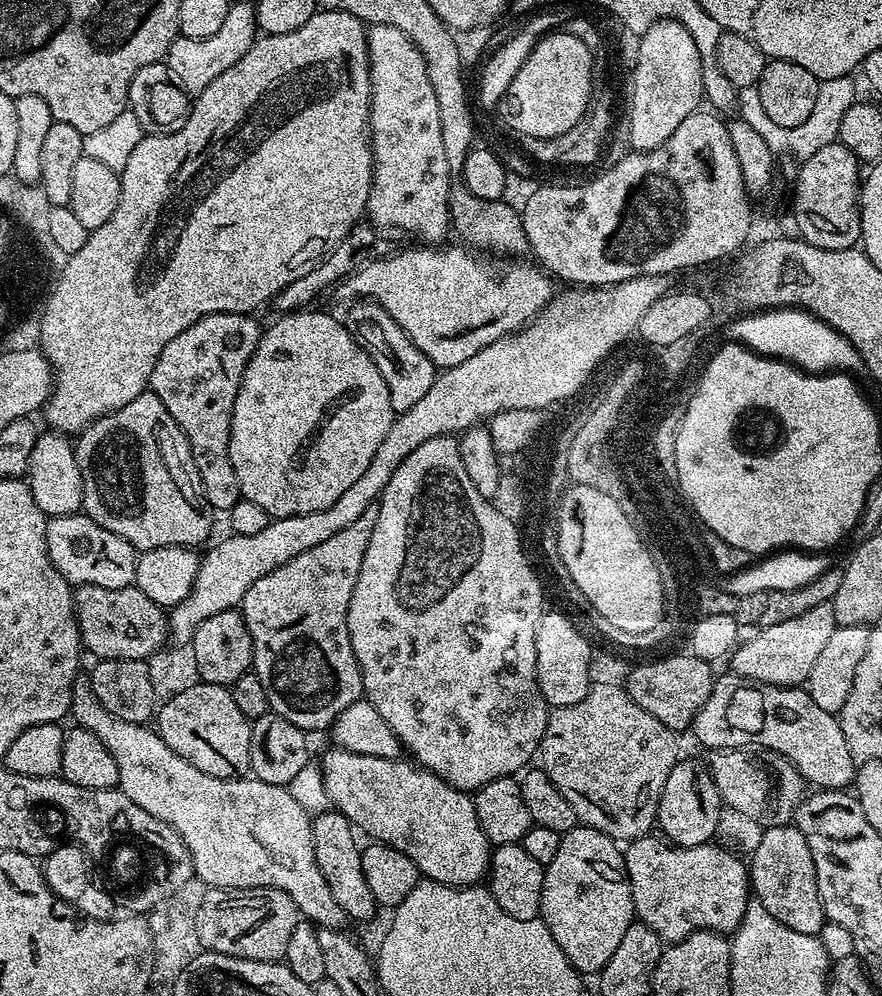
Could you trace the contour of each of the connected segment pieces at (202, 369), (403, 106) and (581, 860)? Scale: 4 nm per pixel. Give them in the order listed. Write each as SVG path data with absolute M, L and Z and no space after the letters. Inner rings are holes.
M219 312L202 317L194 322L194 326L182 330L178 338L166 342L158 362L154 362L150 381L150 391L160 399L162 406L166 406L166 410L170 410L170 418L174 418L188 440L186 452L192 455L200 488L208 499L207 507L217 508L220 514L227 514L242 498L238 478L234 478L234 466L230 466L230 418L242 374L260 341L261 325L256 325L252 319L251 315L238 312Z
M374 24L367 33L368 74L372 83L372 107L368 110L372 185L366 216L373 225L401 228L417 236L417 241L436 246L450 232L448 193L454 187L446 166L446 150L442 150L438 98L434 98L424 56L402 30L389 24Z
M587 826L563 833L554 860L544 870L539 919L554 934L554 942L577 972L599 974L634 923L634 902L621 845Z

